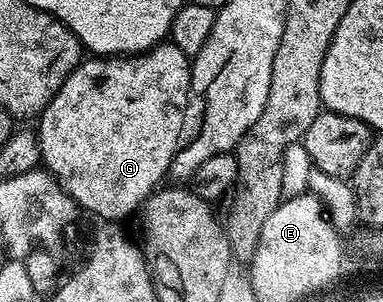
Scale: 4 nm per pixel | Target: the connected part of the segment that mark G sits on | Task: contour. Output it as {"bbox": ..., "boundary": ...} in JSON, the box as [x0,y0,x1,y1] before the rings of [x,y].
{"bbox":[36,41,192,221],"boundary":[[[163,41],[149,51],[143,51],[139,54],[129,57],[90,57],[78,64],[78,68],[70,74],[68,81],[60,85],[56,97],[42,111],[37,120],[36,134],[38,144],[42,150],[41,166],[49,171],[57,179],[58,183],[66,194],[73,197],[74,202],[78,204],[83,212],[91,211],[102,221],[122,221],[125,215],[130,215],[139,210],[142,204],[159,190],[162,178],[170,175],[170,166],[174,160],[174,154],[180,149],[178,138],[182,135],[182,126],[186,123],[186,106],[190,103],[190,91],[192,92],[192,80],[190,77],[190,65],[192,59],[180,51],[173,41]]]}

